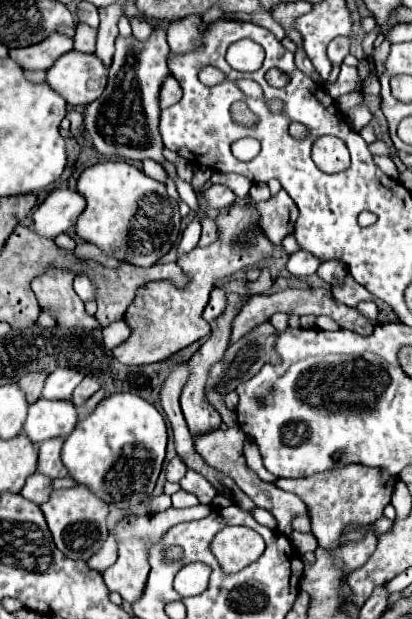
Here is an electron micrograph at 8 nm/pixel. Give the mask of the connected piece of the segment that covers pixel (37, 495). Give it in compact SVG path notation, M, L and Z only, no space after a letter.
M32 473L28 479L26 479L26 485L24 489L20 491L26 499L34 501L34 503L44 503L50 499L54 487L52 487L52 479L46 477L44 473Z

